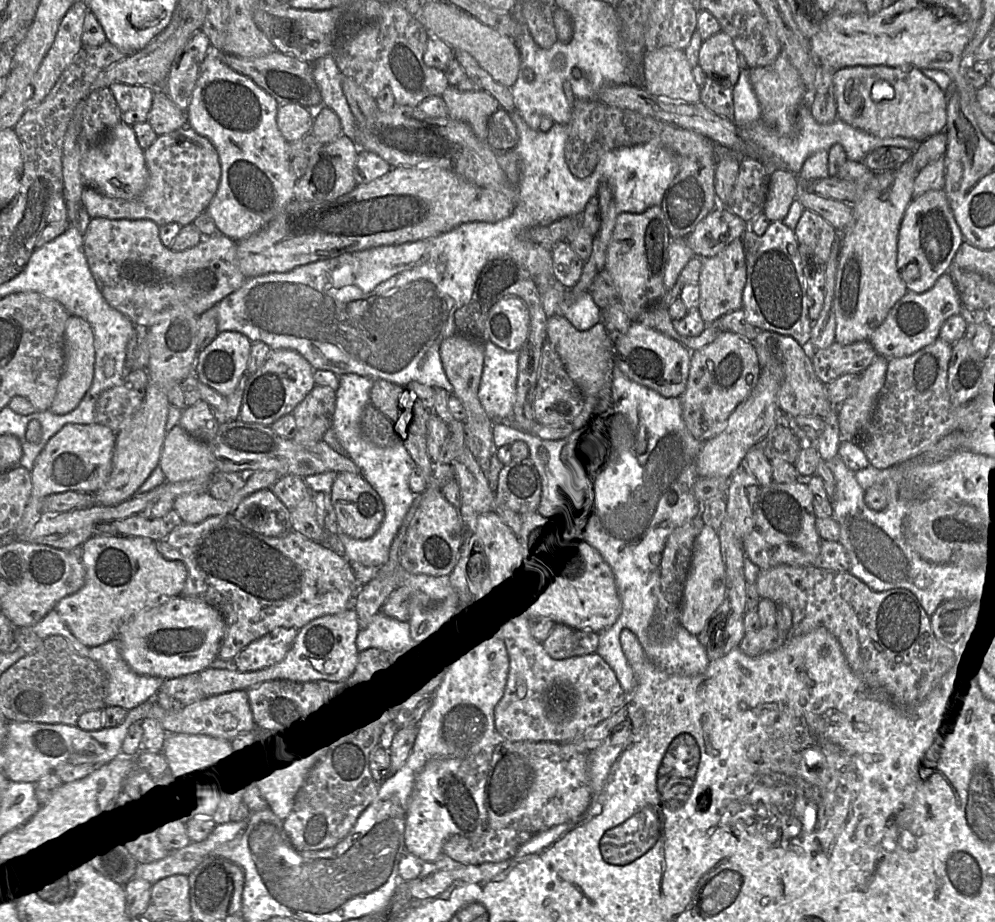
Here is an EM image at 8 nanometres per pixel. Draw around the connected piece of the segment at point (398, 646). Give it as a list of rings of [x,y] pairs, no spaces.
[[[378,612],[365,628],[360,629],[356,646],[359,652],[377,648],[390,653],[407,650],[416,645],[411,638],[408,621],[400,621]]]

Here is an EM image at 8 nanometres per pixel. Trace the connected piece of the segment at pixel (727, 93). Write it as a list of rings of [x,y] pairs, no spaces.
[[[718,75],[707,77],[700,90],[700,102],[715,114],[733,119],[733,88]]]

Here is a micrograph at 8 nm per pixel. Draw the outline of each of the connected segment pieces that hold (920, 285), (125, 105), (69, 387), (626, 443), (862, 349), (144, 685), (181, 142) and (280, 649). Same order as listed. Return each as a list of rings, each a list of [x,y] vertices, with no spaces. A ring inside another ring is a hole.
[[[943,189],[929,190],[913,198],[902,218],[897,241],[897,268],[907,290],[920,294],[931,289],[937,279],[948,271],[956,252],[964,241]]]
[[[114,83],[110,88],[120,108],[123,122],[134,125],[147,121],[157,88],[124,83]]]
[[[70,316],[65,328],[64,347],[65,365],[56,396],[49,409],[58,415],[64,415],[75,410],[92,384],[95,366],[95,347],[94,332],[91,325],[80,317]]]
[[[490,339],[484,342],[484,368],[481,377],[481,382],[479,386],[479,400],[483,409],[485,410],[488,417],[493,421],[493,437],[494,443],[497,448],[500,448],[505,445],[511,445],[516,441],[523,441],[527,444],[530,456],[529,458],[533,462],[534,466],[538,470],[542,482],[543,482],[543,506],[541,510],[541,517],[550,524],[568,530],[574,534],[582,536],[591,543],[593,543],[599,551],[602,553],[604,559],[611,567],[615,580],[619,596],[622,603],[622,612],[615,623],[607,628],[606,630],[600,632],[599,643],[596,652],[609,664],[616,674],[616,677],[626,693],[631,693],[636,685],[636,679],[632,667],[630,666],[621,646],[620,634],[622,629],[629,628],[637,636],[640,641],[646,656],[651,662],[653,662],[657,667],[665,670],[671,674],[677,674],[681,676],[694,676],[703,673],[709,664],[709,659],[707,656],[707,651],[704,645],[700,643],[697,638],[697,635],[690,633],[682,624],[680,624],[674,634],[674,636],[668,640],[651,640],[649,636],[649,627],[651,621],[658,609],[662,605],[662,595],[660,591],[660,577],[661,577],[661,560],[662,554],[666,546],[666,542],[672,532],[679,526],[682,526],[687,521],[695,517],[699,512],[702,514],[702,504],[696,499],[694,495],[694,484],[698,479],[697,469],[696,469],[696,458],[699,454],[702,442],[695,439],[692,434],[687,429],[683,418],[682,418],[682,403],[681,397],[663,397],[658,392],[647,388],[629,378],[622,368],[617,364],[617,359],[615,357],[614,362],[614,376],[613,383],[611,386],[609,399],[607,407],[602,414],[602,416],[593,423],[583,434],[580,436],[574,436],[567,442],[564,443],[555,443],[550,441],[544,441],[538,438],[537,436],[526,432],[516,425],[510,425],[508,423],[500,423],[496,421],[508,421],[512,419],[514,403],[516,399],[516,390],[517,390],[517,380],[518,380],[518,361],[519,361],[519,351],[506,351],[503,348],[495,345]],[[570,500],[580,500],[579,511],[581,516],[575,517],[573,514],[567,512],[567,504]]]
[[[867,340],[841,345],[836,341],[812,355],[812,366],[816,377],[828,384],[846,374],[860,374],[879,354]]]
[[[118,638],[89,649],[88,657],[108,675],[105,705],[129,711],[153,697],[165,681],[159,677],[140,675],[124,661]]]
[[[184,126],[169,134],[157,136],[144,150],[144,157],[148,182],[138,197],[125,200],[106,196],[88,185],[84,188],[82,202],[91,218],[149,219],[159,226],[169,223],[185,226],[206,211],[221,177],[218,152],[210,140],[189,126]]]
[[[278,628],[251,642],[233,658],[237,670],[258,671],[280,662],[291,649],[298,631],[295,628]]]

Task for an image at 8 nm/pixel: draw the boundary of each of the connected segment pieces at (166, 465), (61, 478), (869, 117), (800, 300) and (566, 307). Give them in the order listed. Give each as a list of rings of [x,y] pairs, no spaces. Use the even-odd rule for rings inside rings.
[[[179,425],[167,432],[159,465],[169,483],[208,478],[217,471],[210,444],[193,438]]]
[[[67,424],[55,434],[37,457],[31,470],[32,494],[22,519],[11,532],[15,538],[28,533],[41,517],[41,502],[52,494],[95,493],[108,481],[117,433],[101,424]]]
[[[847,66],[834,70],[838,118],[880,138],[904,137],[923,142],[945,131],[946,93],[916,67]]]
[[[772,222],[762,236],[748,229],[742,236],[747,266],[743,290],[743,312],[757,329],[793,338],[802,348],[810,342],[812,322],[808,316],[806,280],[794,230],[783,222]]]
[[[588,292],[583,293],[572,300],[568,300],[566,294],[566,299],[562,301],[558,311],[558,314],[564,316],[579,331],[588,330],[598,322],[601,322],[601,313],[602,309],[596,305]]]

